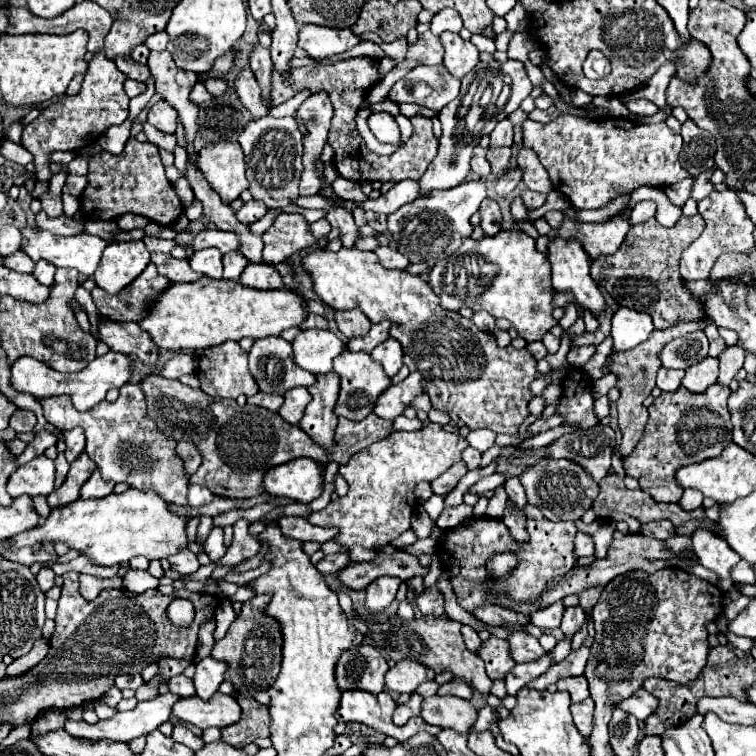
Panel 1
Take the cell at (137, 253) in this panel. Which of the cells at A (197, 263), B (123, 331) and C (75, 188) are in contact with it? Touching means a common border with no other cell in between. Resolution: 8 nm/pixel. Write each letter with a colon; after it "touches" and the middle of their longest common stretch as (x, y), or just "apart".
A: apart
B: apart
C: apart

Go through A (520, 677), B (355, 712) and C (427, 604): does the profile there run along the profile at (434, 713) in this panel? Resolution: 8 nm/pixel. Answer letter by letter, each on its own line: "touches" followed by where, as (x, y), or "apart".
A: apart
B: touches (429, 723)
C: apart

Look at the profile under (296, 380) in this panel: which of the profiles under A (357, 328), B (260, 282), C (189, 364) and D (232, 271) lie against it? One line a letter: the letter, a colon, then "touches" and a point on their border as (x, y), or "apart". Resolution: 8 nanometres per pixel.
A: apart
B: apart
C: apart
D: apart

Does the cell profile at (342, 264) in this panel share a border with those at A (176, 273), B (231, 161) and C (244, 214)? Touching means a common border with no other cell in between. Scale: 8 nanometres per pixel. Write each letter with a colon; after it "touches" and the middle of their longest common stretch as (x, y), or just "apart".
A: apart
B: apart
C: apart

